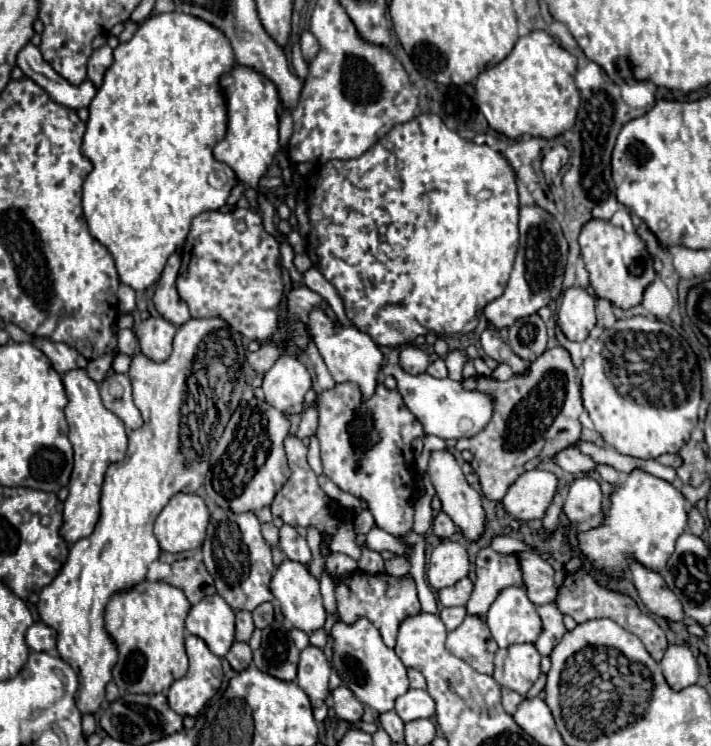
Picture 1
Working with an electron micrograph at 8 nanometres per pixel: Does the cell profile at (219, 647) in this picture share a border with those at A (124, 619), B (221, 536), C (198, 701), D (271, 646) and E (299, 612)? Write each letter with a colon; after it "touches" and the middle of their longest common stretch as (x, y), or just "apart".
A: touches (185, 619)
B: touches (225, 601)
C: touches (205, 643)
D: apart
E: apart

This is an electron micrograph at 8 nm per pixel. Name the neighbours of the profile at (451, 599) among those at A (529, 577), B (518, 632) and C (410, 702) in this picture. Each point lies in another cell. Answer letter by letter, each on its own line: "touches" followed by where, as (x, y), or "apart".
A: apart
B: apart
C: apart

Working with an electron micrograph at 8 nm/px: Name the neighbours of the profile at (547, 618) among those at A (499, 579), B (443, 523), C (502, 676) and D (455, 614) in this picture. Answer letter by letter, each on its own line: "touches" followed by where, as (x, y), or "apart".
A: apart
B: apart
C: touches (536, 649)
D: apart

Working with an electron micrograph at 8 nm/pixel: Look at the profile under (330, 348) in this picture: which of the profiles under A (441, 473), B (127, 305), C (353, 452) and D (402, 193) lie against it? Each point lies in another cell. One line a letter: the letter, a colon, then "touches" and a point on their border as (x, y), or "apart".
A: apart
B: apart
C: touches (359, 388)
D: touches (368, 335)

